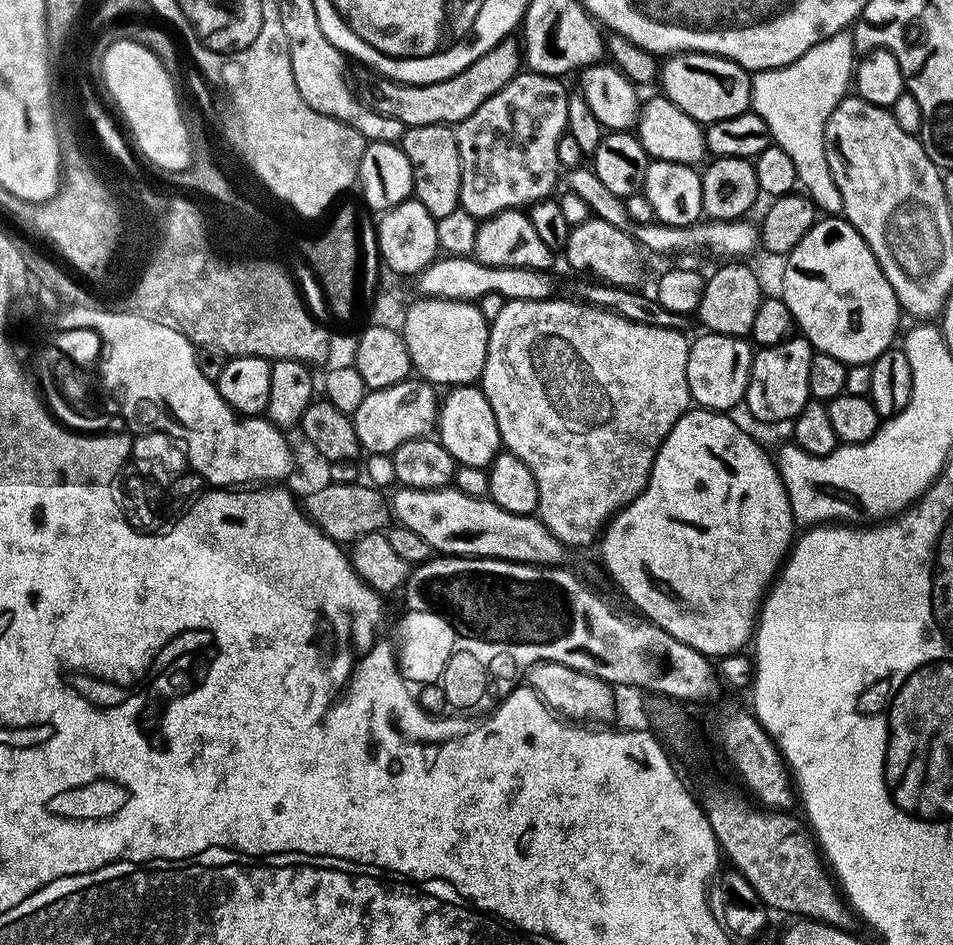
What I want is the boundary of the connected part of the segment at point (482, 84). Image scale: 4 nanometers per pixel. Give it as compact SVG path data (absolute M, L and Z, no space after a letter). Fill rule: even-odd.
M515 39L503 40L494 46L482 58L475 60L466 70L446 78L442 82L433 84L399 84L396 80L387 78L377 79L376 88L368 88L362 92L362 99L369 108L386 118L398 118L405 128L414 126L434 126L447 124L455 126L461 124L486 98L498 94L498 90L505 88L509 82L521 71L522 48Z

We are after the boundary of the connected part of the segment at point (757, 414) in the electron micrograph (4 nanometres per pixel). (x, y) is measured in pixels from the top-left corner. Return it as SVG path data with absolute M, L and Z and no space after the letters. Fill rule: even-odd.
M796 334L769 348L760 348L752 357L750 382L743 403L748 404L748 412L764 424L780 424L783 420L794 421L801 415L803 407L810 402L810 358L814 349L811 342Z

